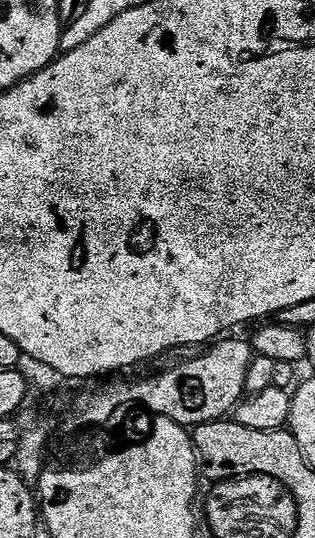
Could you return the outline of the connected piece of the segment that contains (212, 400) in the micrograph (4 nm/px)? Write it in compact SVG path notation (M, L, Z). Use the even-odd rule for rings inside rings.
M224 337L213 342L205 353L197 354L194 359L177 362L177 367L140 379L137 383L124 383L120 391L128 395L132 403L141 403L153 416L169 419L185 425L215 423L223 420L224 415L233 410L246 395L246 375L252 365L254 352L251 342L245 339Z

